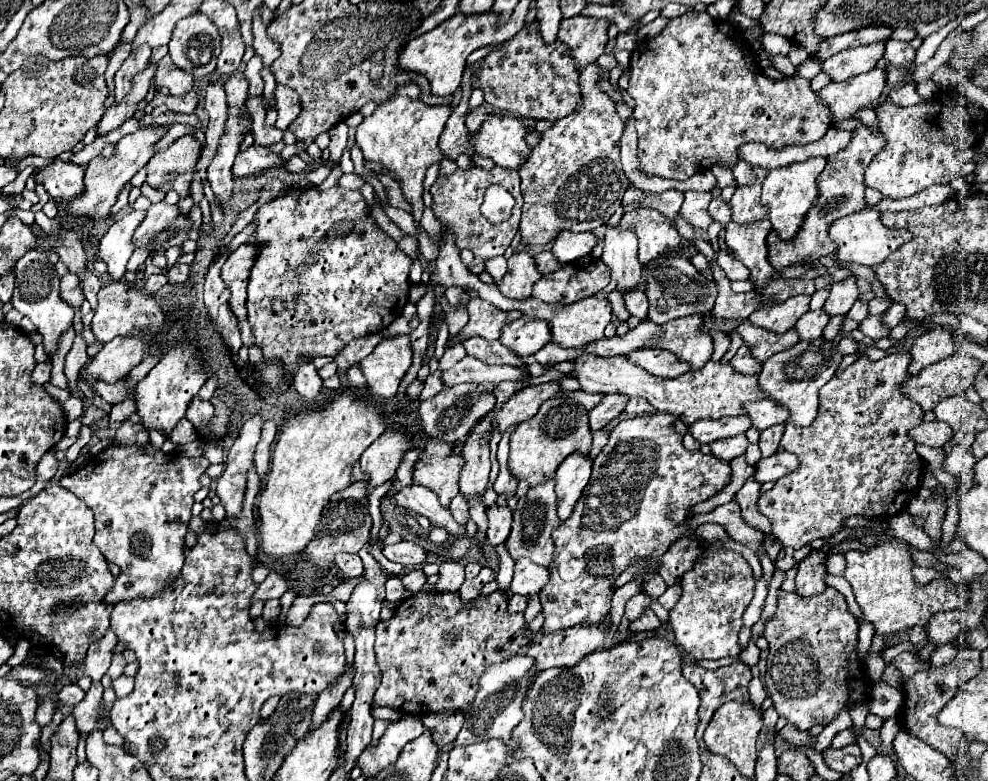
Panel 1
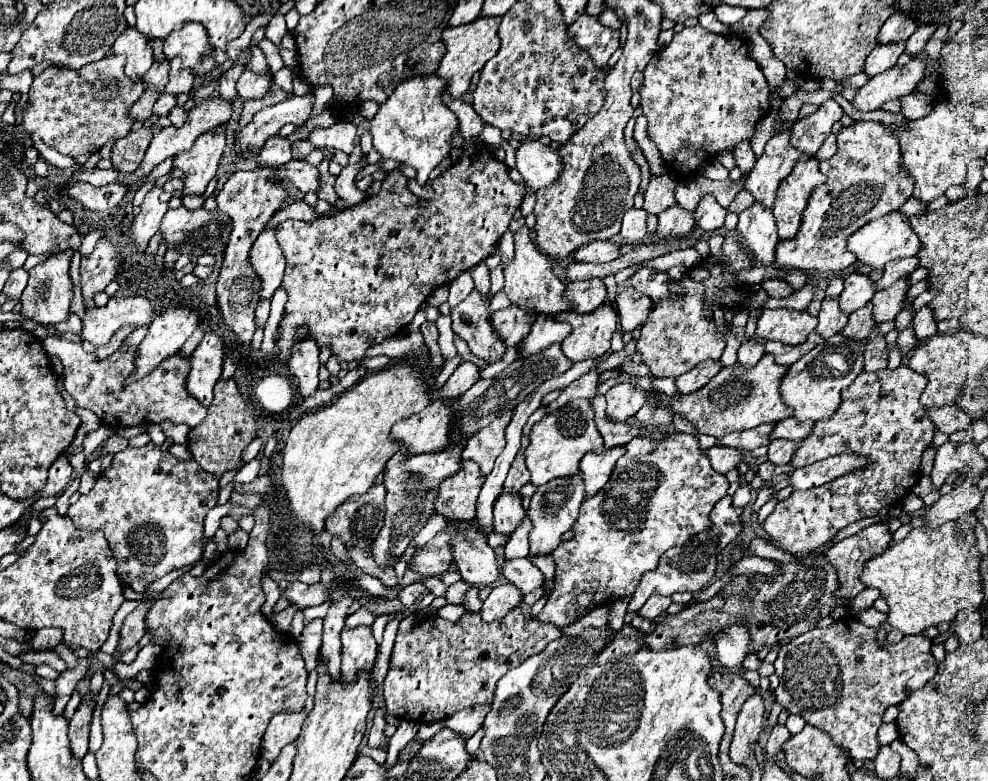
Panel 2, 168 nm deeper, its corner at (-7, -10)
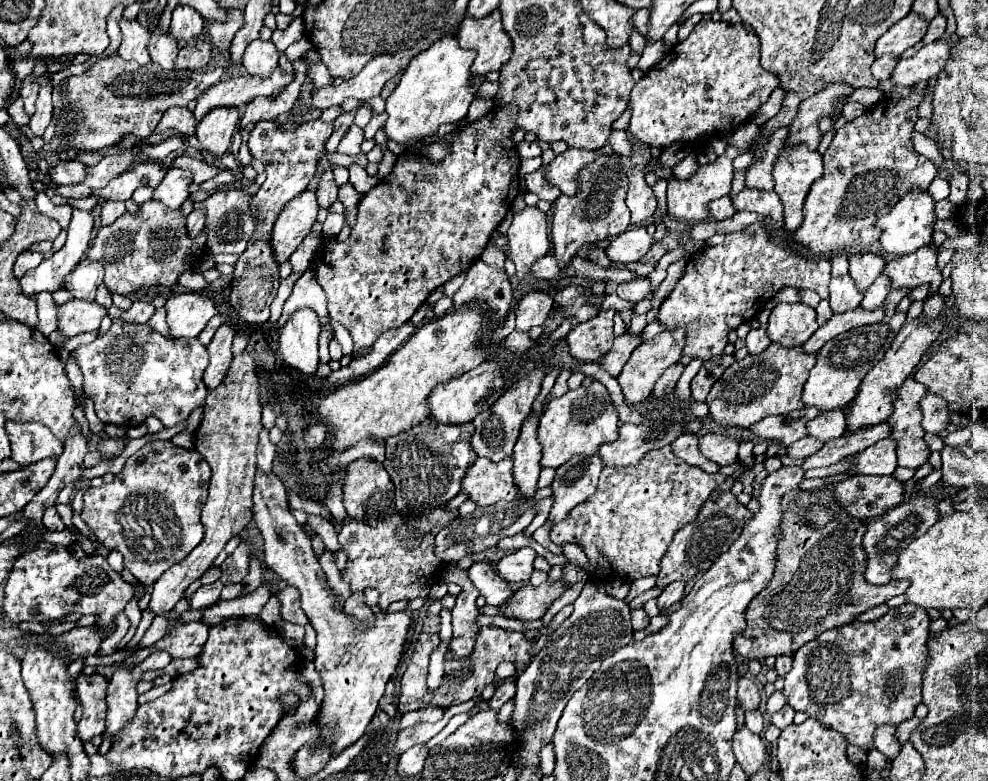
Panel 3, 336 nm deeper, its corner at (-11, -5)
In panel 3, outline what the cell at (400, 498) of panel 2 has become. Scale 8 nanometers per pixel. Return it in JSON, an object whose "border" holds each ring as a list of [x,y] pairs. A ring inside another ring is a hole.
{"border":[[[426,418],[410,430],[386,440],[384,468],[388,470],[396,486],[394,500],[396,508],[402,514],[412,514],[412,518],[418,518],[420,514],[428,514],[428,510],[434,510],[436,506],[444,506],[462,490],[462,478],[478,458],[470,446],[472,434],[472,422],[450,426]]]}

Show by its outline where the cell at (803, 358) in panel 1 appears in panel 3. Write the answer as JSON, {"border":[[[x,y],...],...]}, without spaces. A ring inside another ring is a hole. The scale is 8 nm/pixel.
{"border":[[[868,324],[852,328],[832,340],[828,340],[822,350],[818,352],[818,362],[810,370],[810,376],[804,384],[802,400],[806,406],[820,406],[820,410],[834,410],[842,408],[856,396],[864,376],[870,372],[874,364],[884,358],[886,350],[892,346],[896,334],[890,330],[888,324]]]}

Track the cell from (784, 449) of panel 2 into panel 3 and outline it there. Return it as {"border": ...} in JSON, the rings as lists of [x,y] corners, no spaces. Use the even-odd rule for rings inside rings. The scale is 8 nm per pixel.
{"border":[[[806,436],[806,438],[802,438],[802,440],[788,446],[788,456],[790,458],[806,458],[806,456],[816,454],[820,448],[822,448],[822,442],[818,438]]]}

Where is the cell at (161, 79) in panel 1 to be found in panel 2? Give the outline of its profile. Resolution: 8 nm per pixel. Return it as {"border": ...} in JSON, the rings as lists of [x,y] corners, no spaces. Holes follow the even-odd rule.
{"border":[[[180,59],[170,61],[170,83],[166,85],[166,93],[178,95],[178,93],[190,93],[194,89],[194,75],[192,71],[184,71],[180,65]]]}

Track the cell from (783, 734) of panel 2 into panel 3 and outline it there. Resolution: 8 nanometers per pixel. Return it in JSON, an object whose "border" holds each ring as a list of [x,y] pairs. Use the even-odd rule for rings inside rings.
{"border":[[[786,704],[780,712],[776,712],[776,714],[772,716],[772,724],[778,726],[780,730],[784,730],[786,726],[792,724],[792,718],[794,718],[794,708],[792,708],[790,704]]]}

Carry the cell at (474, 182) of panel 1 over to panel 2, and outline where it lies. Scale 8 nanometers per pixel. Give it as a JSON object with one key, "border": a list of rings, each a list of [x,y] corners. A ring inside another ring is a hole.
{"border":[[[482,143],[462,153],[462,159],[434,179],[434,201],[428,209],[418,207],[418,197],[406,187],[406,177],[400,171],[390,171],[382,181],[378,195],[364,199],[362,203],[330,213],[328,217],[316,217],[314,221],[288,219],[276,227],[278,245],[286,257],[286,273],[282,289],[288,293],[286,311],[280,321],[278,357],[276,361],[286,365],[296,343],[296,331],[306,327],[310,337],[320,345],[328,345],[338,361],[360,359],[372,343],[382,343],[394,337],[410,325],[418,307],[428,295],[450,281],[462,271],[482,263],[498,245],[500,237],[508,231],[508,223],[516,209],[520,209],[526,197],[526,185],[514,183],[508,175],[508,167],[494,159],[488,147]]]}

